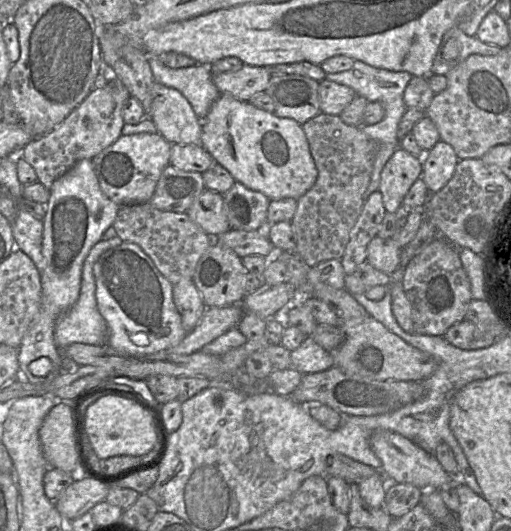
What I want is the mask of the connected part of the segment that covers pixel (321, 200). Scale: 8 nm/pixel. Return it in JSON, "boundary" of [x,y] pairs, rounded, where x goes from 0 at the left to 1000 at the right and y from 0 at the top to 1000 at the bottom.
{"boundary":[[[628,211],[614,222],[591,234],[591,241],[603,264],[607,288],[614,299],[616,311],[622,320],[622,331],[620,331],[620,339],[616,347],[581,377],[583,379],[581,395],[577,397],[577,403],[569,414],[569,422],[571,422],[573,437],[577,443],[577,450],[579,450],[581,478],[603,501],[616,503],[618,499],[622,499],[624,495],[632,492],[640,492],[648,488],[665,490],[669,486],[675,475],[677,463],[685,452],[685,437],[689,429],[693,427],[708,397],[708,390],[710,390],[708,373],[710,373],[710,365],[714,363],[724,345],[732,303],[742,286],[742,269],[734,266],[732,262],[724,260],[722,256],[718,256],[705,239],[687,237],[687,235],[673,232],[663,217],[646,217],[646,215]]]}

